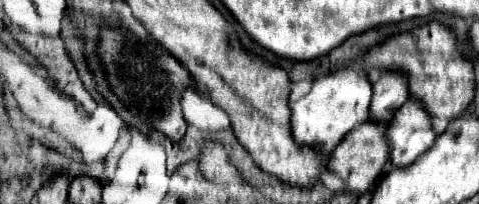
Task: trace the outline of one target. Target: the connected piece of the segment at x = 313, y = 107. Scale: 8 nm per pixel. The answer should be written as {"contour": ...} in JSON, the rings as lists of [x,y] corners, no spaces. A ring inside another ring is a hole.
{"contour":[[[341,68],[329,76],[317,78],[309,94],[297,100],[291,108],[291,136],[297,146],[315,148],[321,154],[331,154],[333,148],[343,140],[343,136],[357,124],[369,118],[369,102],[373,88],[365,72],[353,68]]]}

